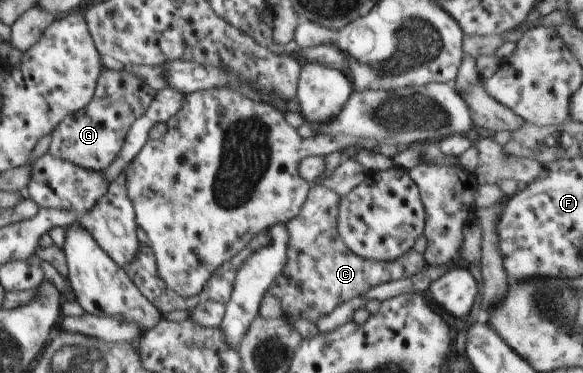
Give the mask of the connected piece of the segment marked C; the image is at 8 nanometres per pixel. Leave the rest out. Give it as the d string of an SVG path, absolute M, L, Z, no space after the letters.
M321 184L313 185L299 214L285 223L290 232L287 262L268 291L280 300L289 317L317 323L321 317L372 287L413 276L427 266L424 255L414 248L397 260L387 262L364 259L351 252L338 233L339 201L340 196L334 190Z

